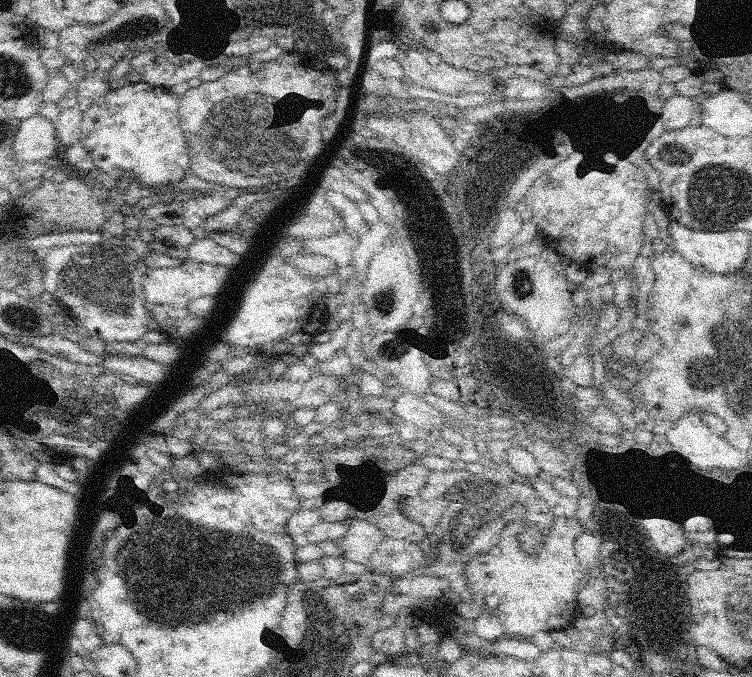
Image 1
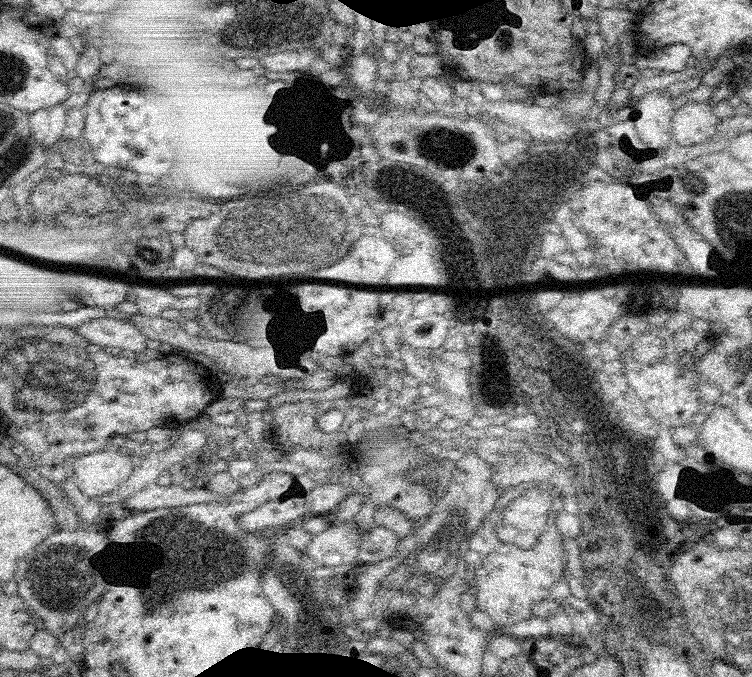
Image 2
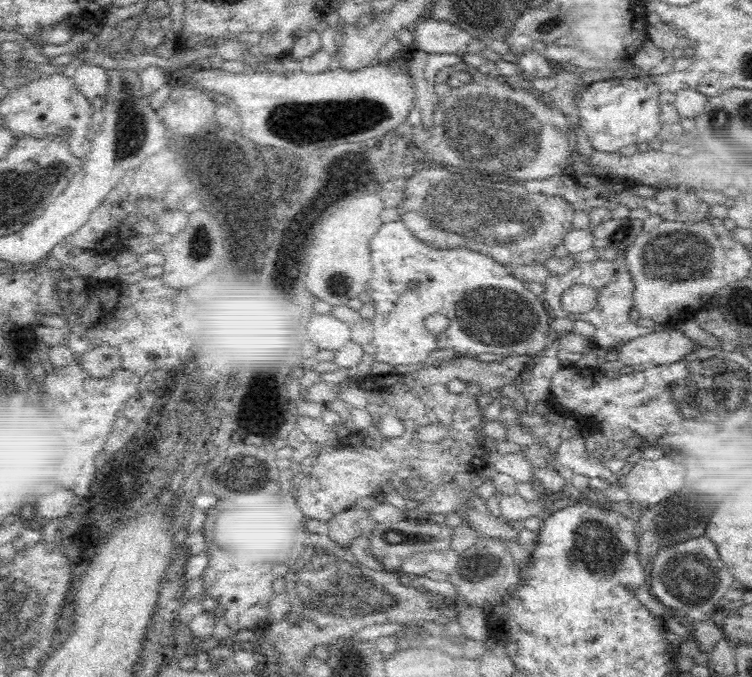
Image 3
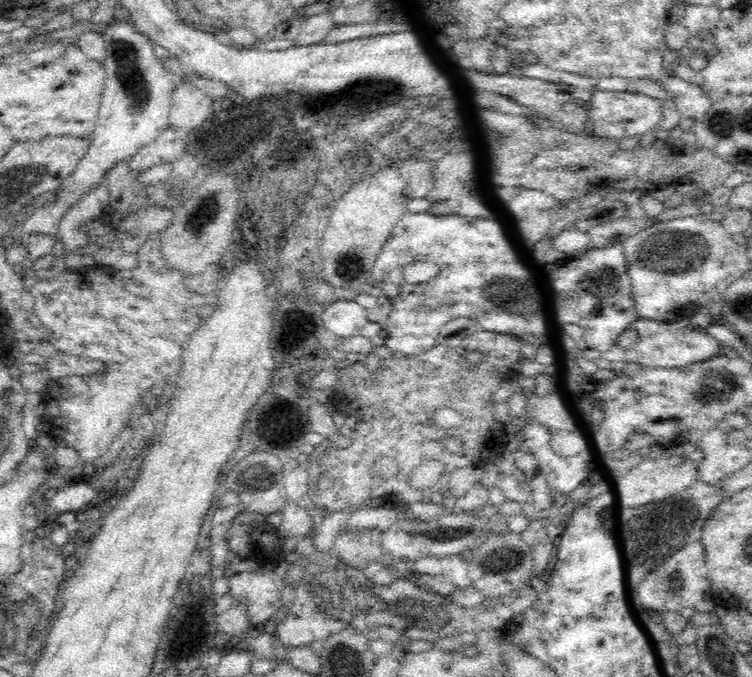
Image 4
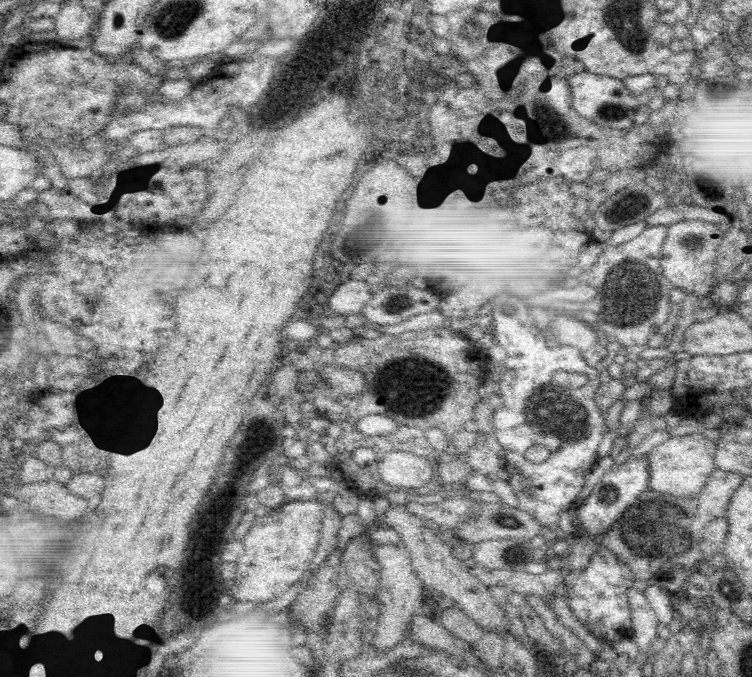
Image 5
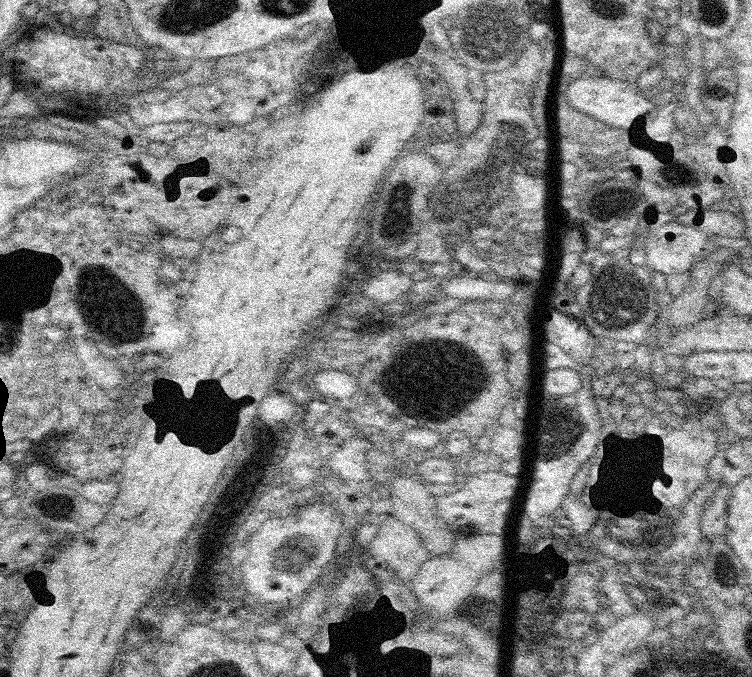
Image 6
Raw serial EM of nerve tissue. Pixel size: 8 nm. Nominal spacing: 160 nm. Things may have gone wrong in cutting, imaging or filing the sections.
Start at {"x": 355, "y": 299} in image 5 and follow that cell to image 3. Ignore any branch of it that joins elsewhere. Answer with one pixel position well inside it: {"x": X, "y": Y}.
{"x": 328, "y": 332}

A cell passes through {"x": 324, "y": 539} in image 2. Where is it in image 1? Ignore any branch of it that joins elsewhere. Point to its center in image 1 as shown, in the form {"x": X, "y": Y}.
{"x": 364, "y": 537}

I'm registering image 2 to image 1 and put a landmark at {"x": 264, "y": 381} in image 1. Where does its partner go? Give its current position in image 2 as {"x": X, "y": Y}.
{"x": 314, "y": 384}

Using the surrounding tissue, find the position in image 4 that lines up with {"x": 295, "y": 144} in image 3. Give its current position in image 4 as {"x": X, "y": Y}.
{"x": 295, "y": 133}

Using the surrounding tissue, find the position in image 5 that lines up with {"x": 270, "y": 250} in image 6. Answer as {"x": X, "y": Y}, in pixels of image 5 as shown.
{"x": 257, "y": 241}

